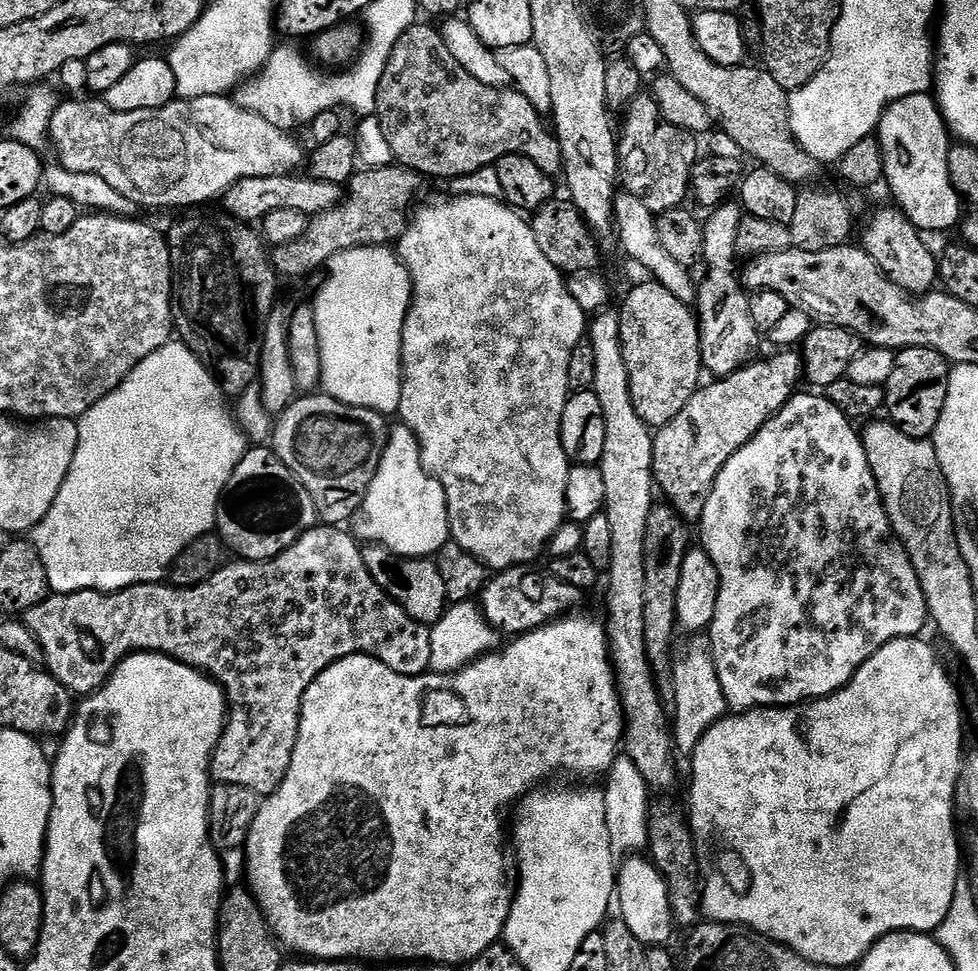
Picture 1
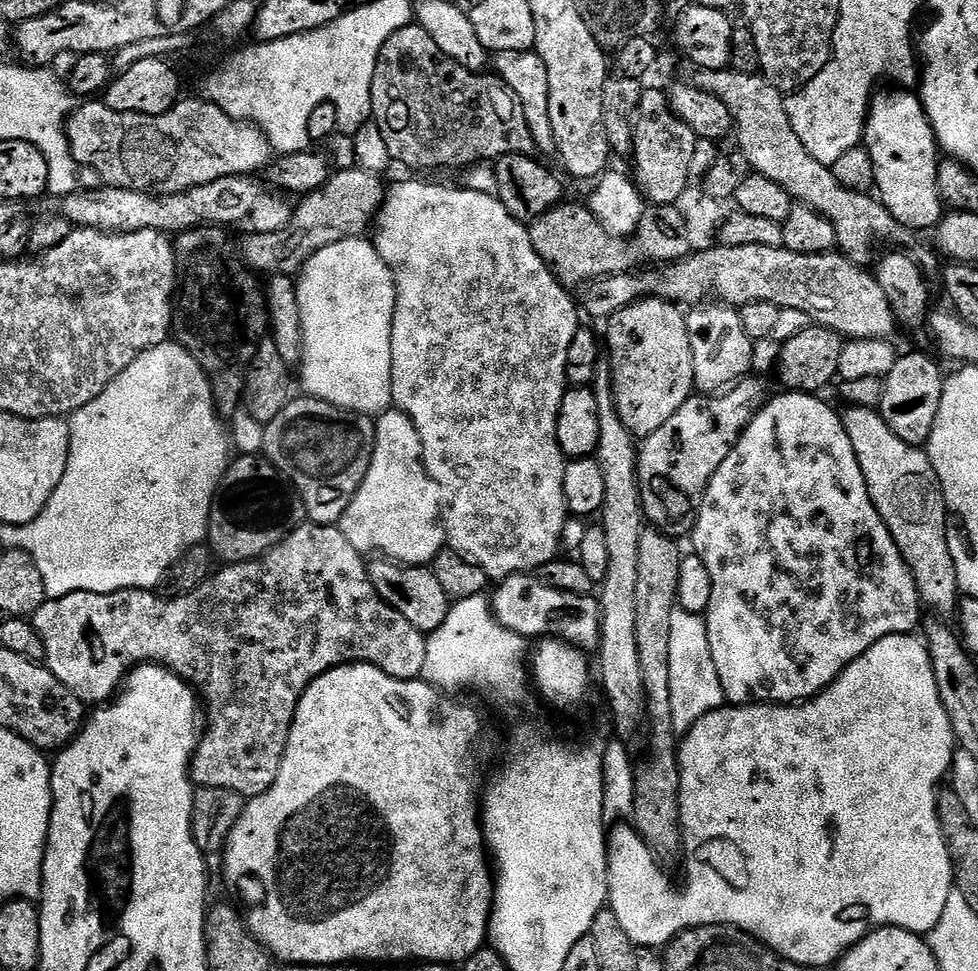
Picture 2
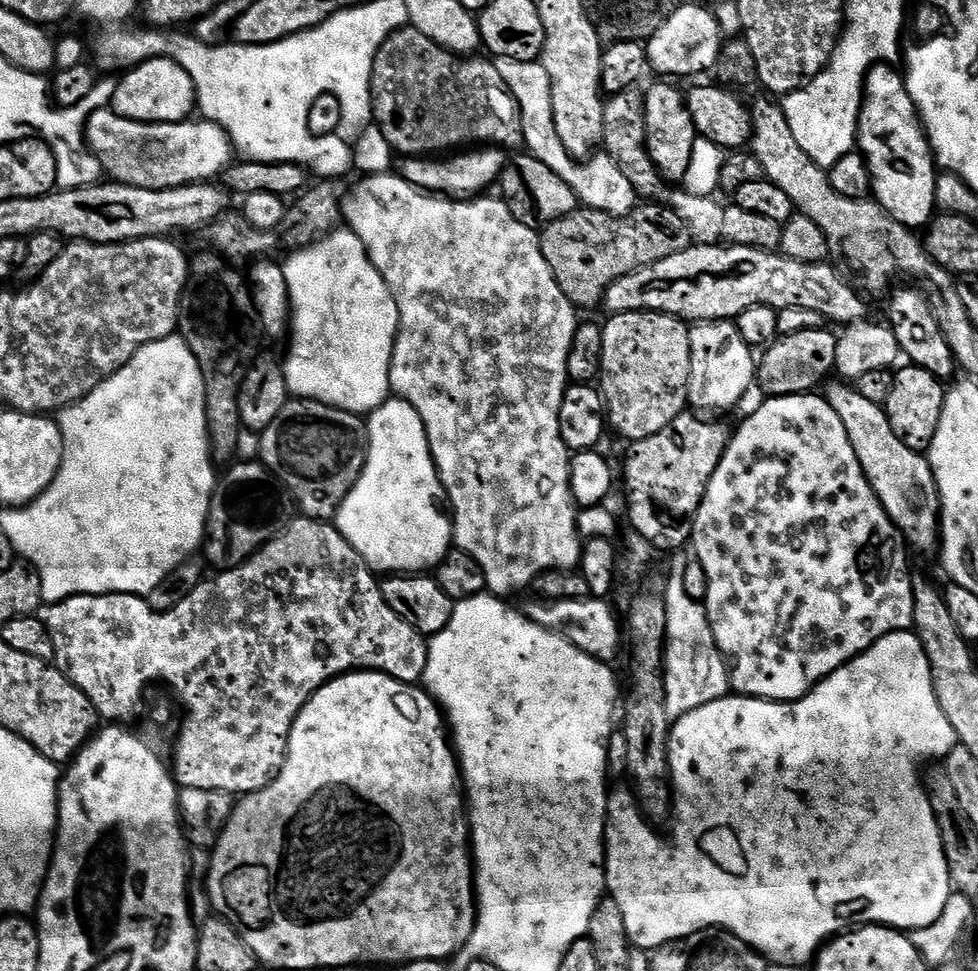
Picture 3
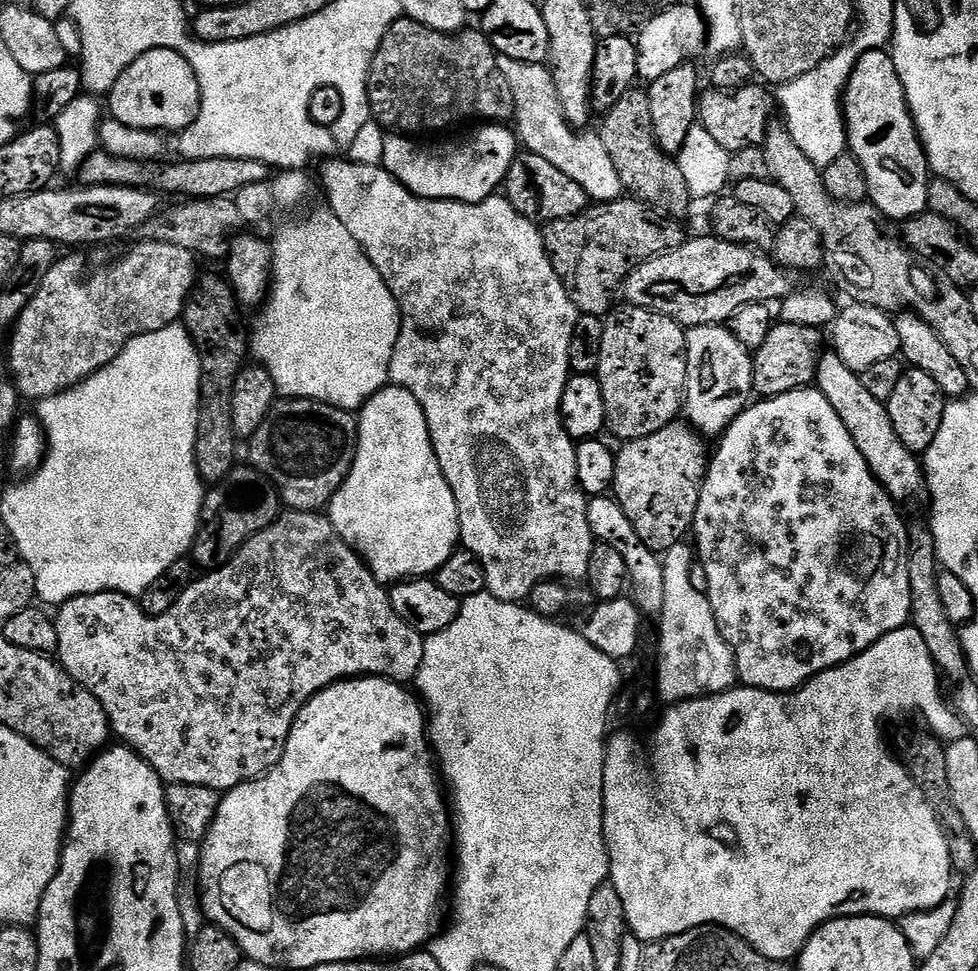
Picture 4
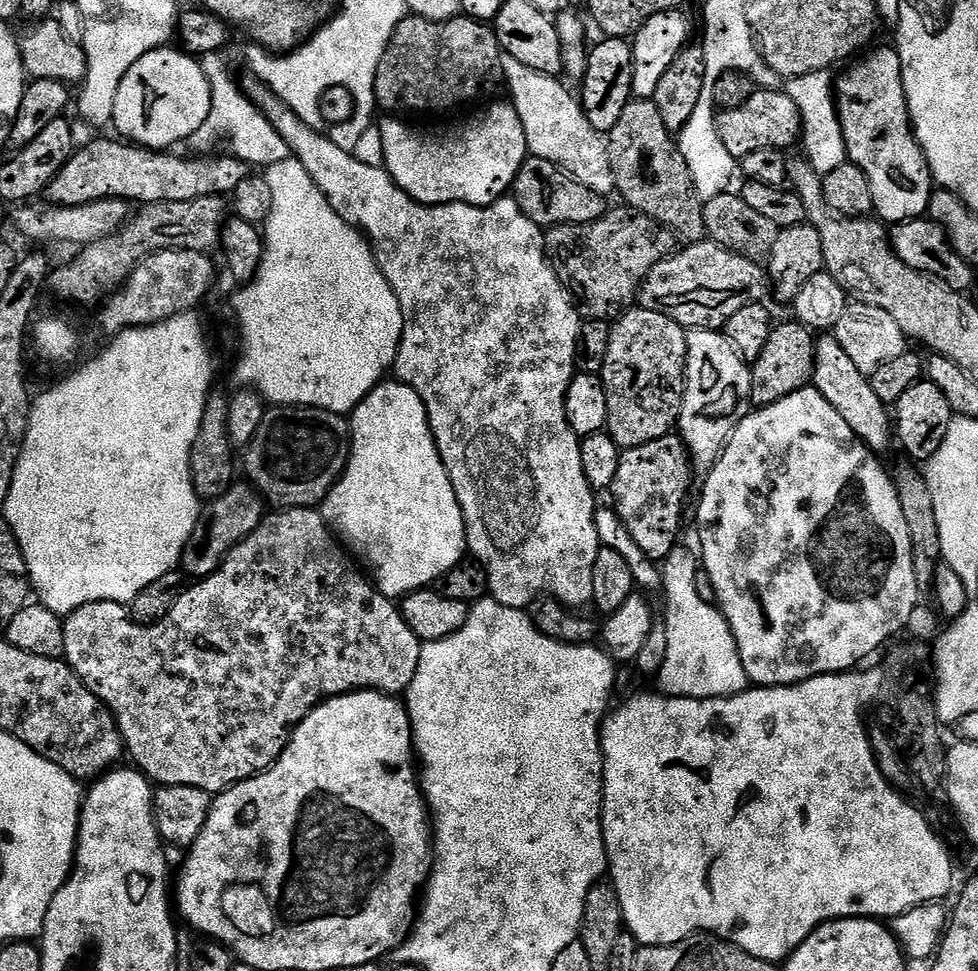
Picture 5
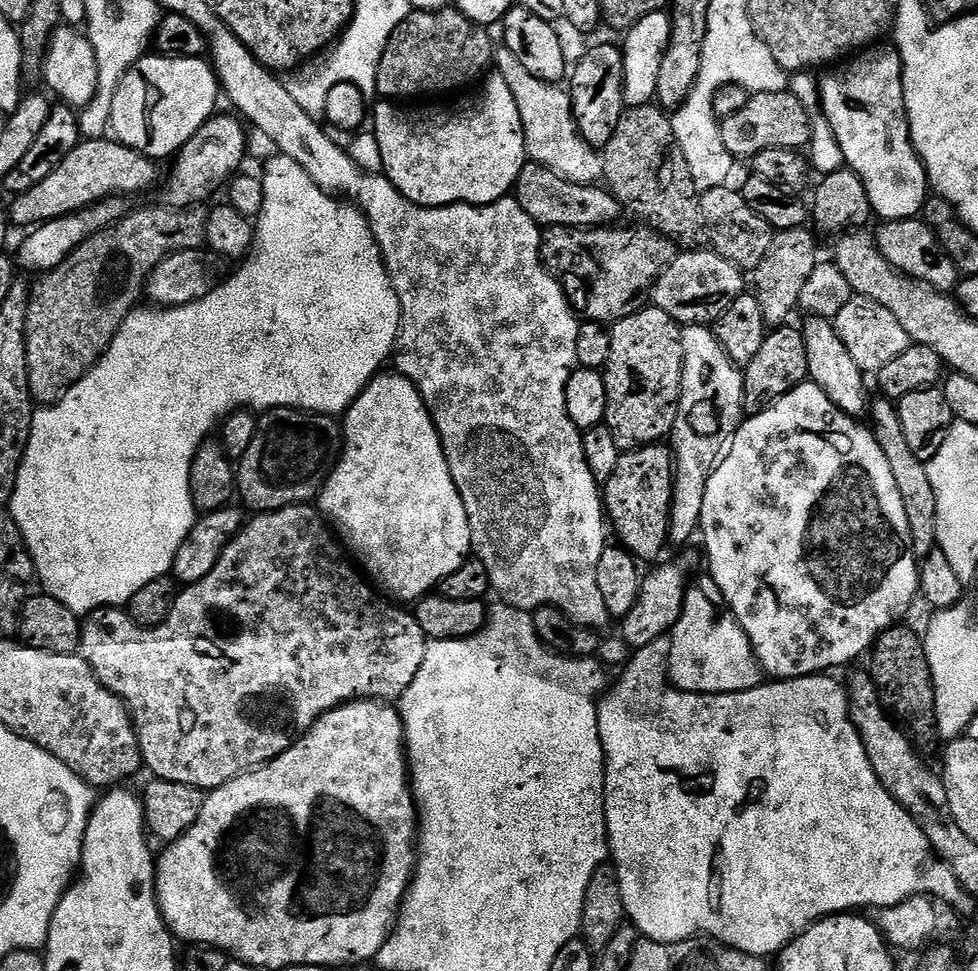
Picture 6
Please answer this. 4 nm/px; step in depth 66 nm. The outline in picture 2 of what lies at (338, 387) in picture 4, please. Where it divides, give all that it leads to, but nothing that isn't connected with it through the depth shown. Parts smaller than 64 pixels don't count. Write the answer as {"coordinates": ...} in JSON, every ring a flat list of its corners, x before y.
{"coordinates":[[368,238,343,240,334,242,334,246,326,246,326,250,318,250,318,254,305,262,298,273,298,291,300,293,300,318,302,330,306,337,306,351,302,356,302,369,304,368,304,388,309,397,325,400,335,408,355,410,361,417,383,414,393,407,392,403,392,323,396,309,396,279,386,266,386,262,378,254,375,243]]}

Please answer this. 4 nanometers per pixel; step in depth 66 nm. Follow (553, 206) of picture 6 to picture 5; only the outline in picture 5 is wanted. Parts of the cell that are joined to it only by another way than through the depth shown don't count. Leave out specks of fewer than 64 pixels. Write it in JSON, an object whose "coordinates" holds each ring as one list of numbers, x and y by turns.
{"coordinates":[[529,155,518,170,510,192,522,214,526,214,526,218,530,218,544,230,555,228,558,224,589,224,602,218,606,211,605,197,590,190,590,186,582,186,574,177,534,155]]}

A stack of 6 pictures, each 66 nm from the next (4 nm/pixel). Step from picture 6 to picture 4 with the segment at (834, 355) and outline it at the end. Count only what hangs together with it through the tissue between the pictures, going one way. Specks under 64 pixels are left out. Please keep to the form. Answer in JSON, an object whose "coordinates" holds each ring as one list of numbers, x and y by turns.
{"coordinates":[[828,350,820,357,815,387,824,395,826,402,834,406,834,414,838,414,838,418,842,418,842,426,850,430,854,446,858,446,862,458,866,458,870,470,876,475,877,482,893,500,912,500,920,491,925,491,926,472,917,453,902,444,902,439,895,433,887,403,874,398,874,394,866,390,861,373,850,370,850,366,846,366,846,362,842,362,835,351]]}

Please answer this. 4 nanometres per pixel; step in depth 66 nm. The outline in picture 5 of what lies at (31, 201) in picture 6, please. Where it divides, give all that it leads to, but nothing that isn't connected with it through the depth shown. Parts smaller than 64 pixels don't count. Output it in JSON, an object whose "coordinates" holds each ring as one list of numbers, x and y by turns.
{"coordinates":[[94,138,88,145,77,147,72,153,72,157,67,160,62,166,62,170,58,170,58,174,54,174,54,178,49,182,46,189,47,203,57,204,59,208,69,208,70,206,86,206,90,202,98,202,99,200,127,200,135,202,137,205,143,206,145,204,165,204,166,202,190,202,194,198,206,198,207,196,222,196,225,198,231,197,234,190,238,190,239,184,242,183,242,178,250,175,250,167,248,163,242,161,233,154,226,154,226,156,216,156,217,154,207,155,205,158,192,158,196,160,183,160,180,156,172,156,176,154,169,154,164,150,153,150,150,148,141,148,131,142,125,142,123,139,115,138,116,140,100,140]]}

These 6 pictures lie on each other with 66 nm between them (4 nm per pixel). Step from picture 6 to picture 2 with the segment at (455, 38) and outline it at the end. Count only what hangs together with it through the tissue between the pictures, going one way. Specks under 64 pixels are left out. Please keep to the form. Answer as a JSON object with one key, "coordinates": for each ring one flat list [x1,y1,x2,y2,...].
{"coordinates":[[416,22,390,34,381,48,374,70,372,84,371,119,382,134,389,159,412,170,438,170,440,168,469,169,480,163,499,159,506,145,492,140,492,112,504,112,504,116,518,116,508,108,518,108,516,97,504,87,504,81,495,74,470,72,451,60,438,48,426,30]]}

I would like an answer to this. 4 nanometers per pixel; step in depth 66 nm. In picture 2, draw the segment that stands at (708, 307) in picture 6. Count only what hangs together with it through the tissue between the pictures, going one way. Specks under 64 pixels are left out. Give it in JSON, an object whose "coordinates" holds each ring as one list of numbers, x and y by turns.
{"coordinates":[[718,244,708,250,689,253,683,260,659,268,662,269,620,273,593,281,583,289,584,294,580,297,583,313,587,317,607,320,641,298,698,304,711,293,714,295,711,297,729,307,770,302,779,308,798,310,806,313,819,327,833,328,841,336,853,340,888,340,898,331,892,306,873,273,863,272,857,261,836,250,798,254,785,247,726,247]]}

